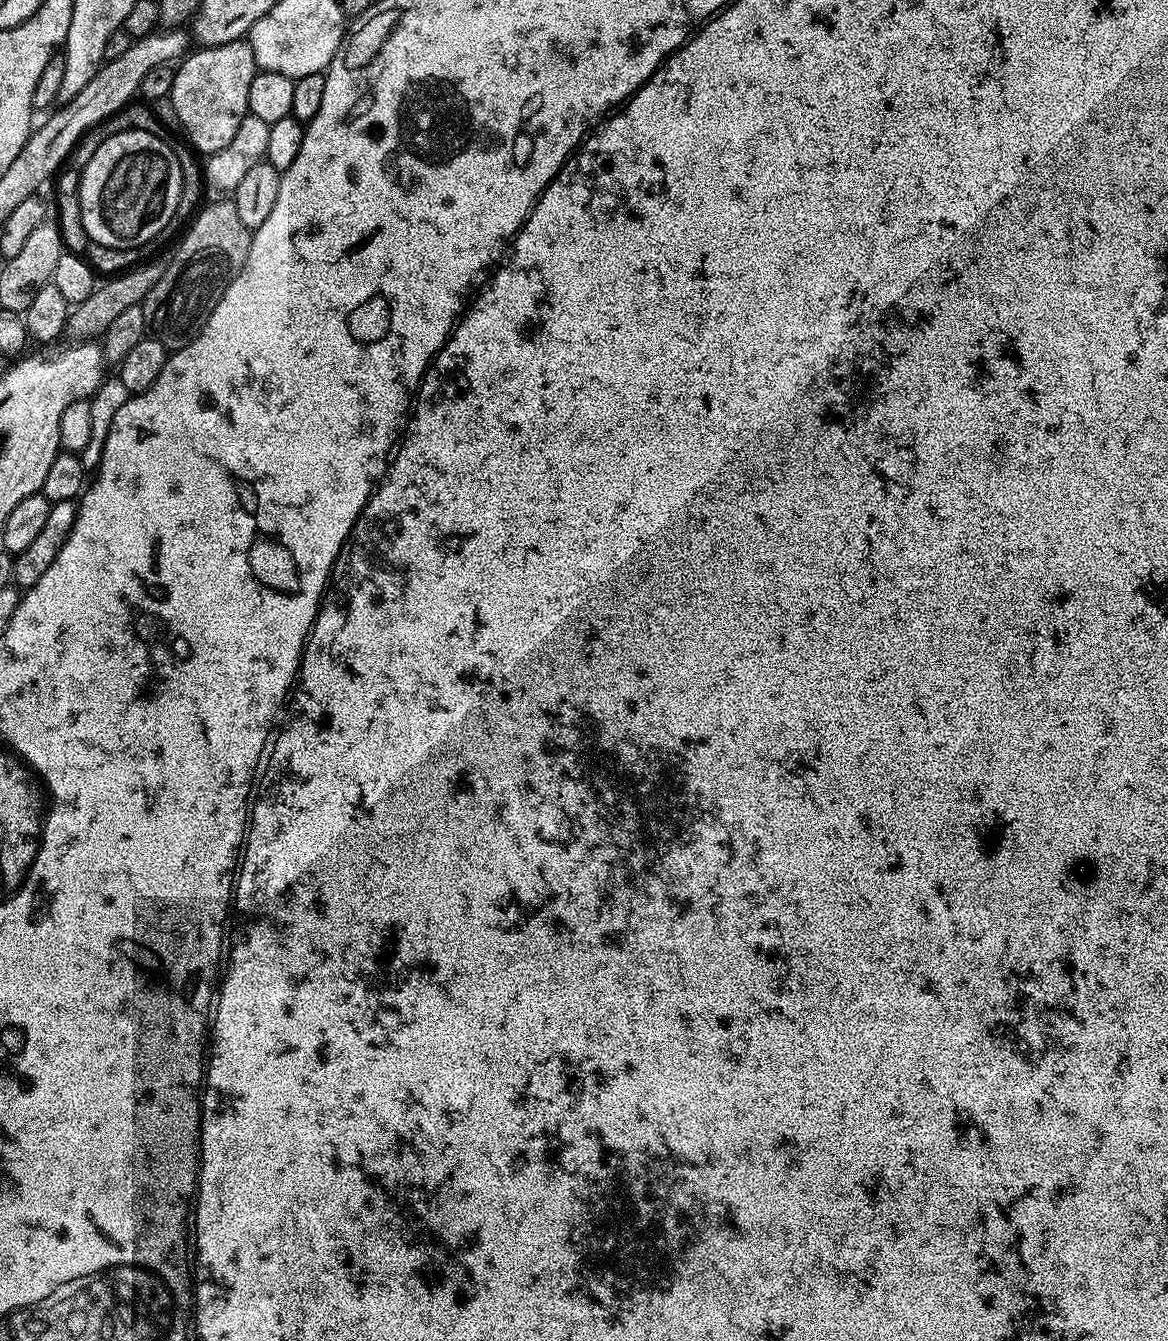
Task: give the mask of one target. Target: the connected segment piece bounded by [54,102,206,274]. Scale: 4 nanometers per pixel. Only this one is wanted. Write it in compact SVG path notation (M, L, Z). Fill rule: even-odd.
M129 103L127 106L121 108L120 111L115 112L109 120L104 120L101 124L95 124L95 126L73 146L68 157L64 159L63 168L60 169L54 180L54 185L56 184L56 213L54 213L54 219L56 223L60 225L60 237L62 238L65 249L73 252L75 256L83 256L84 259L92 265L93 269L100 274L103 274L103 272L108 272L104 274L119 274L131 269L137 261L151 261L153 257L155 257L152 255L155 254L156 248L162 247L163 244L170 243L169 245L171 245L173 241L177 239L181 229L195 217L202 204L200 195L205 195L206 192L204 177L202 175L202 164L198 159L197 153L193 151L187 143L177 143L175 150L176 157L180 163L180 169L182 170L182 190L180 191L180 201L178 202L176 217L153 238L152 242L141 244L135 251L126 248L107 248L106 246L95 244L94 241L89 240L86 230L82 226L82 214L80 213L80 183L82 182L82 174L86 170L86 162L90 162L90 158L94 158L94 150L98 150L98 146L102 146L102 142L106 142L106 138L114 138L114 134L122 134L130 130L142 130L143 132L149 132L159 137L163 137L166 132L147 103Z

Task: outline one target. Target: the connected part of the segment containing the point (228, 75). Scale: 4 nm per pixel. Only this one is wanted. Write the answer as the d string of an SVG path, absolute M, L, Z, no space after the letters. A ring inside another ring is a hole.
M247 39L226 42L222 46L197 47L179 61L171 98L178 122L187 143L197 153L207 154L222 150L234 138L242 118L248 115L250 82L258 71L254 62L254 50Z

